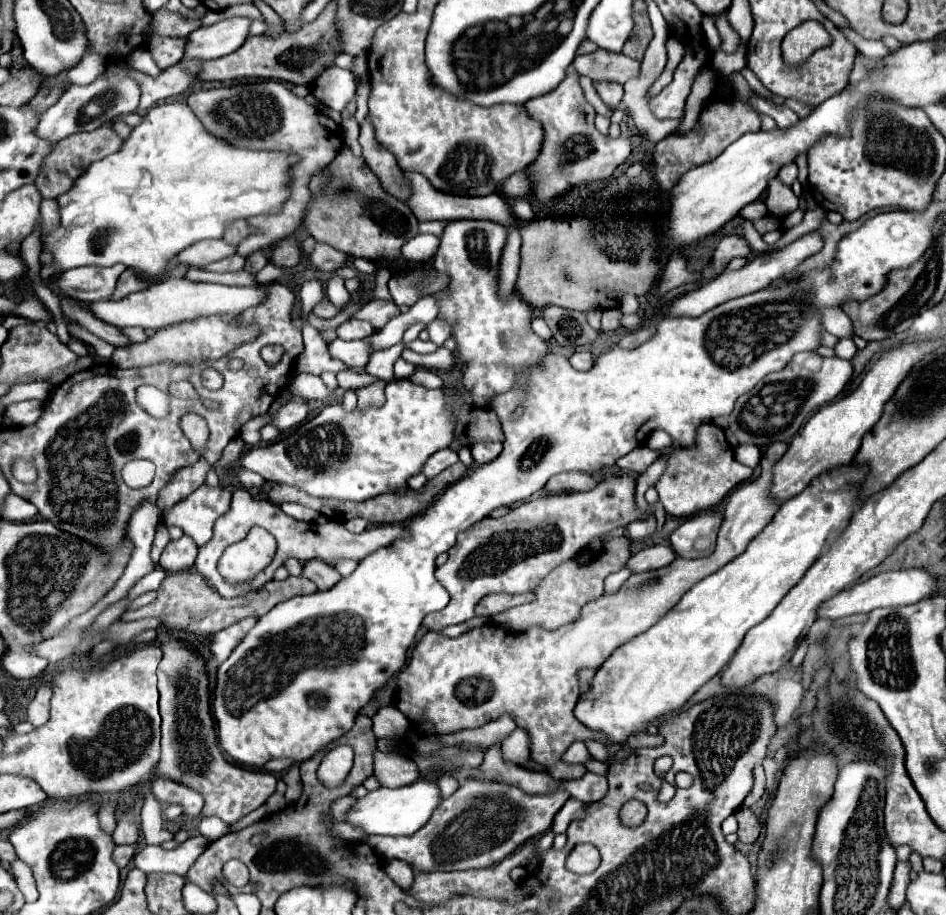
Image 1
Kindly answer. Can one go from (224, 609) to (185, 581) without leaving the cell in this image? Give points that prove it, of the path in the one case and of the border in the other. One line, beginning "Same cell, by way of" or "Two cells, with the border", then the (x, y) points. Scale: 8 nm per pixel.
Same cell, by way of (206, 595)

